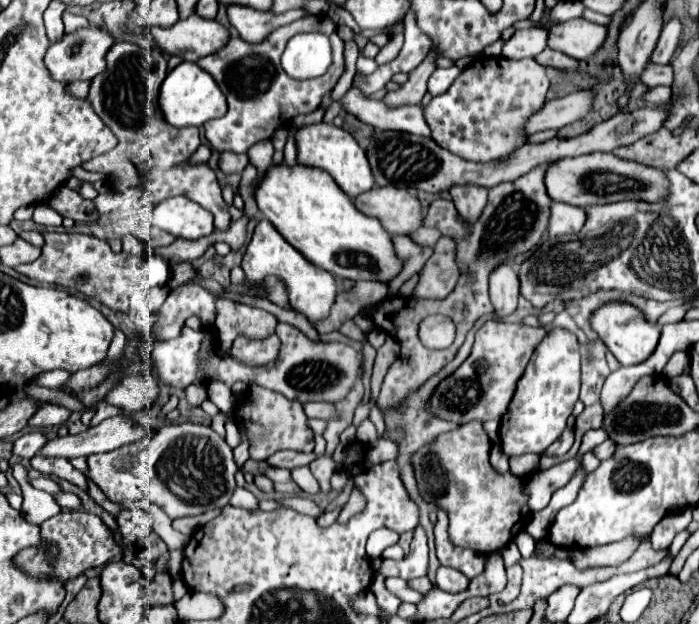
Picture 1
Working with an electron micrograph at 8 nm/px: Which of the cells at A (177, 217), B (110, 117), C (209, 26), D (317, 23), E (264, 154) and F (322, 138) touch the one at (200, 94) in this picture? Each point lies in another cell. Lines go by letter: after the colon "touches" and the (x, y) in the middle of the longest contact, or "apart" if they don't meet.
A: apart
B: touches (161, 111)
C: touches (189, 61)
D: touches (219, 88)
E: apart
F: apart

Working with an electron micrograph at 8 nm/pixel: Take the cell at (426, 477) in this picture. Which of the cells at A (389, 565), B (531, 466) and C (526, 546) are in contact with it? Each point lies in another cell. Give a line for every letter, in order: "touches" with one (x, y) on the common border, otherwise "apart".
A: apart
B: touches (516, 474)
C: touches (516, 534)

